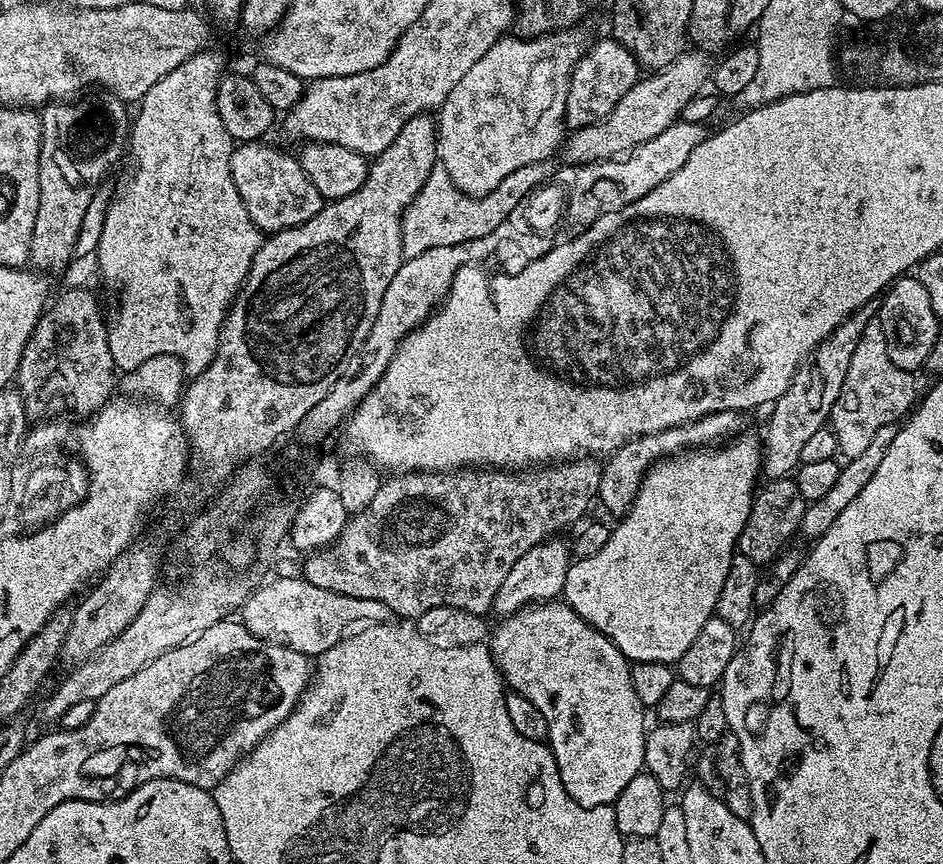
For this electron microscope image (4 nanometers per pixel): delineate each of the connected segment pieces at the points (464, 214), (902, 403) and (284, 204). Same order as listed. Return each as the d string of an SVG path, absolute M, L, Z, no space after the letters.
M553 161L531 163L514 170L507 178L502 178L490 192L484 196L470 196L458 191L450 174L439 162L432 168L430 177L415 196L414 202L401 216L403 230L403 250L405 257L416 257L426 250L437 246L464 244L485 237L506 220L522 198L534 192L554 170Z
M865 323L862 338L858 338L858 346L854 346L854 358L850 358L850 370L846 370L846 382L834 402L830 417L830 427L836 436L841 457L861 459L867 453L864 451L871 446L872 439L887 424L895 425L913 407L912 379L909 373L890 362L888 344L879 323Z
M268 142L237 143L232 149L230 174L234 178L234 186L246 206L250 218L259 226L261 233L271 234L293 228L310 218L314 218L314 214L318 214L324 209L326 203L324 196L318 194L314 182L310 182L310 178L306 178L306 174L300 168L299 159L295 155L287 156L286 153L271 148Z

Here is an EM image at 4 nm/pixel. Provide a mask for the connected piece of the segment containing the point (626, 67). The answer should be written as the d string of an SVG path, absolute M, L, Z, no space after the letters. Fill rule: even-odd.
M615 38L607 39L600 40L597 44L595 41L574 66L572 81L568 87L566 124L569 129L584 128L587 124L597 124L604 120L610 110L614 110L614 106L622 102L626 90L630 90L641 79L642 69L630 50L626 50L626 46L619 44Z

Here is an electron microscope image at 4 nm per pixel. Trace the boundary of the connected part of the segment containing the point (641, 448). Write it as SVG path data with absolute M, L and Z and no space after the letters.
M693 422L628 440L618 451L611 453L603 461L600 485L596 491L598 504L601 504L613 518L623 516L634 502L642 478L656 461L663 460L665 456L675 456L676 453L691 449L693 446L712 446L717 442L727 441L733 435L734 429L730 425L712 423L716 422Z

